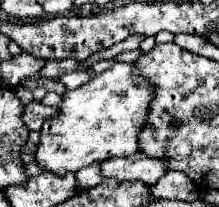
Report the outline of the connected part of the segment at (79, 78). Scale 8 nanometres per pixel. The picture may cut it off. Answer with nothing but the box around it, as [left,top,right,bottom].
[60,72,92,90]

